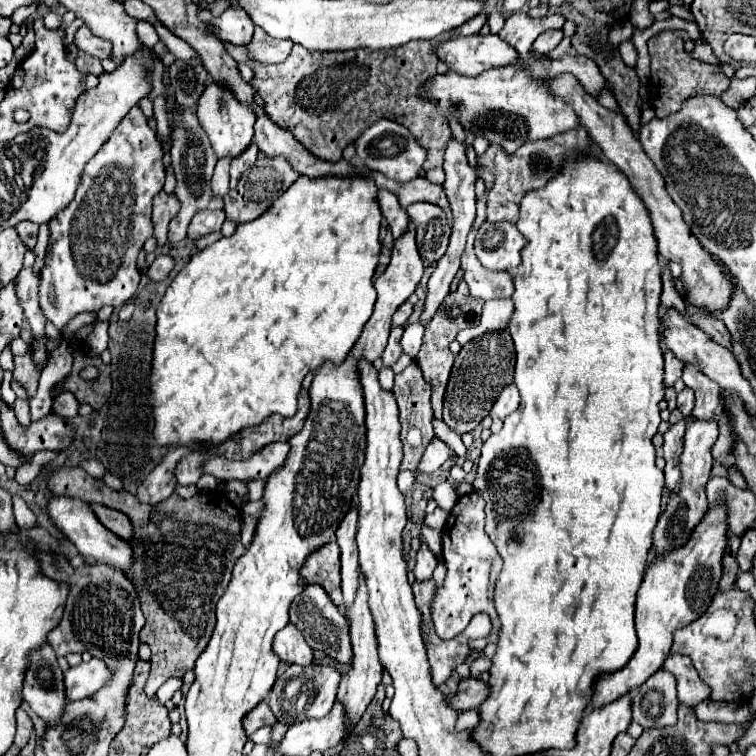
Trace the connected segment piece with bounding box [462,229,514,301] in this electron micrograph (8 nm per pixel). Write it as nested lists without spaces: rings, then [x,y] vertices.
[[[476,231],[468,235],[466,249],[462,253],[462,271],[464,279],[470,287],[472,297],[476,299],[508,299],[514,293],[514,283],[512,275],[508,271],[488,271],[480,265],[480,261],[474,255],[474,235]]]

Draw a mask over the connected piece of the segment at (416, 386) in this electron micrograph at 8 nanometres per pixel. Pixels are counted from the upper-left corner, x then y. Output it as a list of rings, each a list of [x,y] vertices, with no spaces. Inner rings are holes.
[[[412,361],[400,375],[396,375],[396,383],[392,393],[398,399],[398,407],[400,407],[400,423],[402,423],[402,443],[404,443],[404,459],[402,459],[402,471],[414,471],[426,451],[426,447],[430,445],[430,441],[434,439],[434,411],[430,405],[430,395],[432,395],[432,385],[428,381],[424,381],[422,377],[422,369],[418,367],[416,361]]]

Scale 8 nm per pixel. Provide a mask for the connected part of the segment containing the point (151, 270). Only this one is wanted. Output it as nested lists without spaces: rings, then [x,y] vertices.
[[[158,255],[154,259],[154,263],[148,267],[148,277],[152,281],[162,281],[168,277],[172,267],[174,267],[174,259],[170,255]]]

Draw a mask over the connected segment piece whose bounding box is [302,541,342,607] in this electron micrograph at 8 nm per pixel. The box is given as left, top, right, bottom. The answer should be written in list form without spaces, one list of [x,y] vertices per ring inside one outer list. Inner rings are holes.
[[[330,541],[330,545],[324,545],[306,561],[306,569],[302,569],[302,575],[306,577],[306,583],[318,583],[328,593],[330,599],[342,607],[342,589],[340,589],[340,549],[336,541]]]

